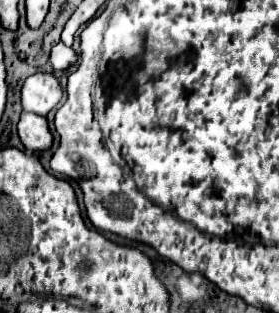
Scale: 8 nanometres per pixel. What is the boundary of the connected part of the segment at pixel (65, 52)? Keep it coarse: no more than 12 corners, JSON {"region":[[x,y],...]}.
{"region":[[63,43],[51,49],[55,71],[65,71],[77,61],[77,53]]}

